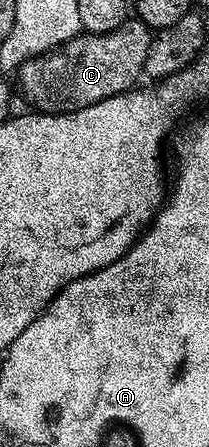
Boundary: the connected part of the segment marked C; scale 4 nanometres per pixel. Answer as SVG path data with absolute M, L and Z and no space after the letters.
M137 16L127 17L106 34L80 33L49 54L29 58L16 71L18 86L35 111L44 114L71 114L100 100L133 90L143 77L152 31Z

